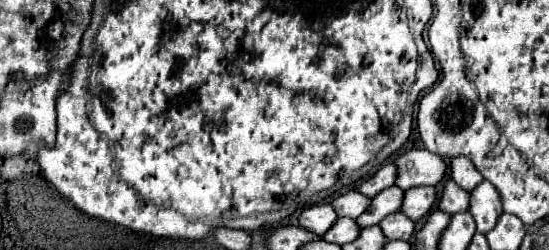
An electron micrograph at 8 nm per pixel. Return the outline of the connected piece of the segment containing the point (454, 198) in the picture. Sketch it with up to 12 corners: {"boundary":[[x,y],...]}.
{"boundary":[[451,179],[439,197],[439,209],[463,213],[469,193]]}

